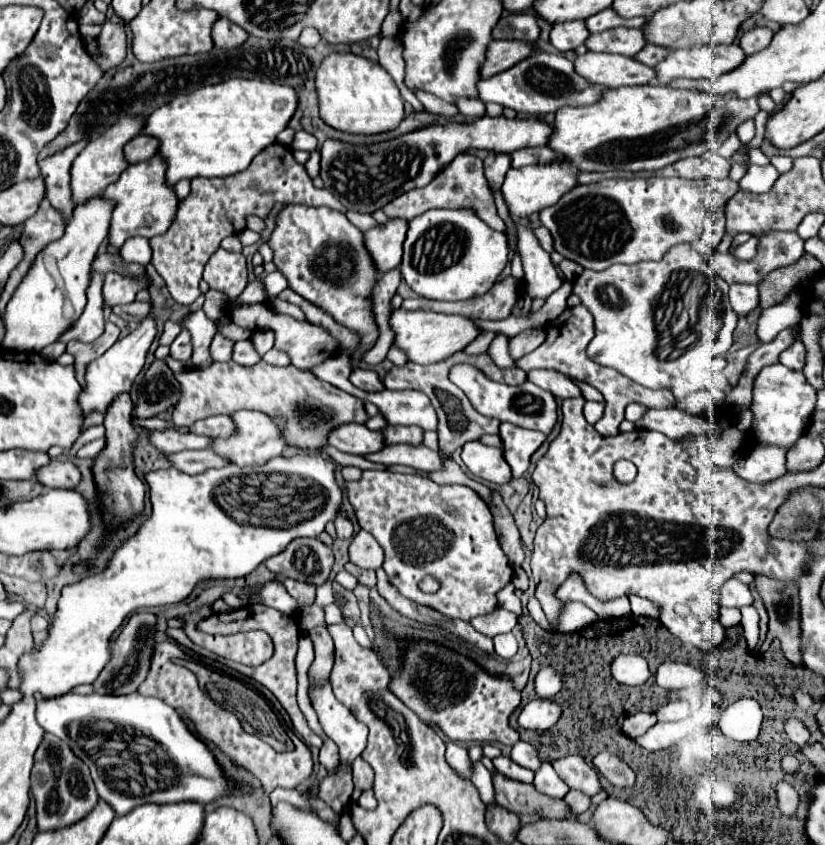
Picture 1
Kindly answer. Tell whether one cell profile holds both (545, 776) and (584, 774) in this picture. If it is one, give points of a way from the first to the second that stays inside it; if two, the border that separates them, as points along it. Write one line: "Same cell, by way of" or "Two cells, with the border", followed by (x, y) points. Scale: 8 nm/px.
Two cells, with the border (551, 762), (554, 771), (570, 789)

